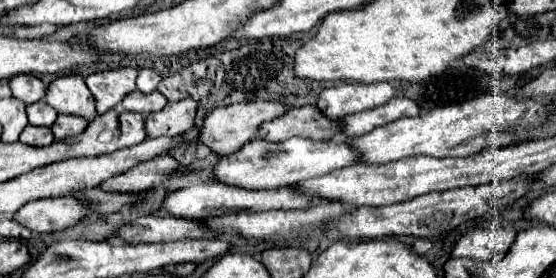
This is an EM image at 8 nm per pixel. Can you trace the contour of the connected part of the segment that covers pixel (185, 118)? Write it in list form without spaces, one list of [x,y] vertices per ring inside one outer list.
[[[182,99],[168,103],[162,111],[146,115],[148,137],[178,137],[194,127],[198,103],[194,99]]]

